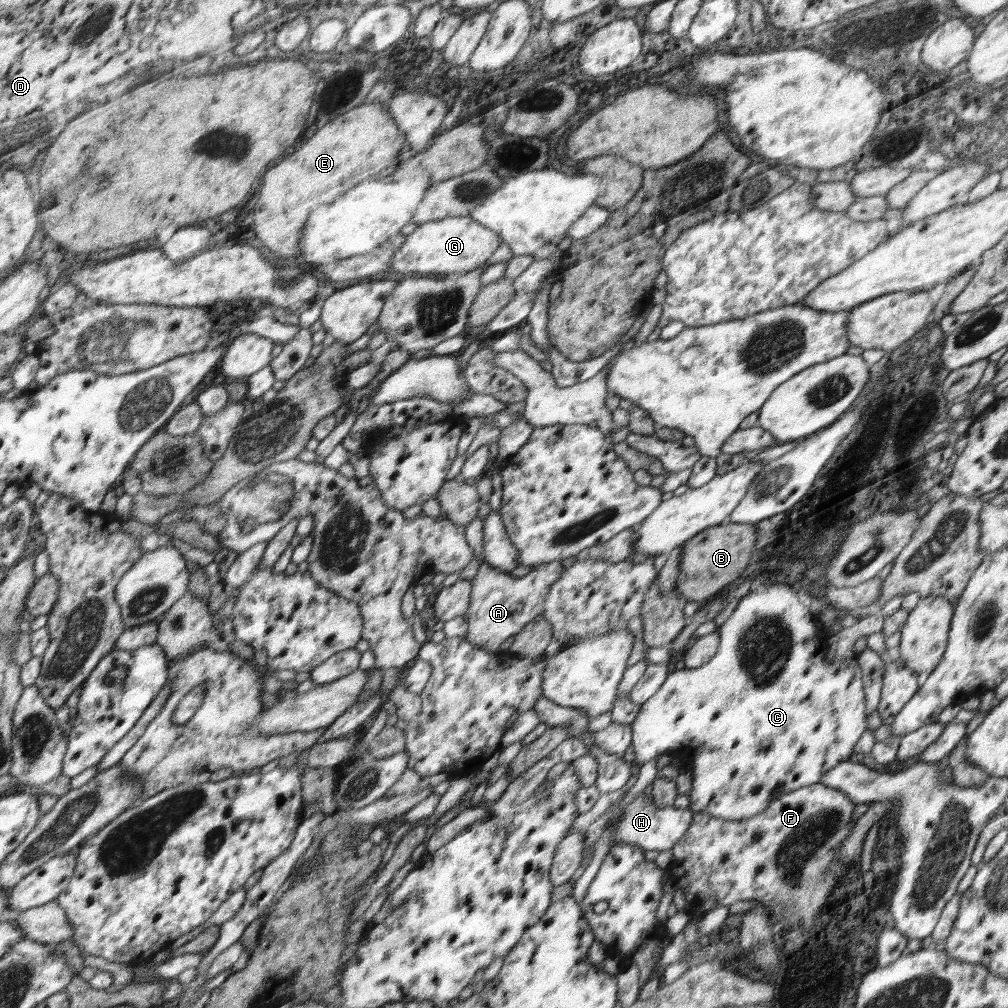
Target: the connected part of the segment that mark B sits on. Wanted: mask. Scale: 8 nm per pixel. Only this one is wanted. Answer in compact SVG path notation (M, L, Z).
M722 522L688 539L682 546L680 574L675 595L688 601L706 600L732 584L750 564L756 544L755 523Z

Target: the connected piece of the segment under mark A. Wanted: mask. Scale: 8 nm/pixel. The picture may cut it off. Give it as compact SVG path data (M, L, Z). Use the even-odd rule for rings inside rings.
M472 517L466 523L468 524L466 526L467 541L472 548L475 548L480 566L478 574L472 579L469 609L463 616L468 624L464 639L475 645L477 649L496 653L496 650L502 650L500 646L504 640L508 640L514 634L518 635L520 630L523 630L542 612L542 602L546 602L548 596L548 584L554 584L562 578L563 567L561 561L556 561L538 566L524 577L512 577L510 573L500 571L497 567L481 560L484 556L482 553L482 548L484 548L483 518Z

